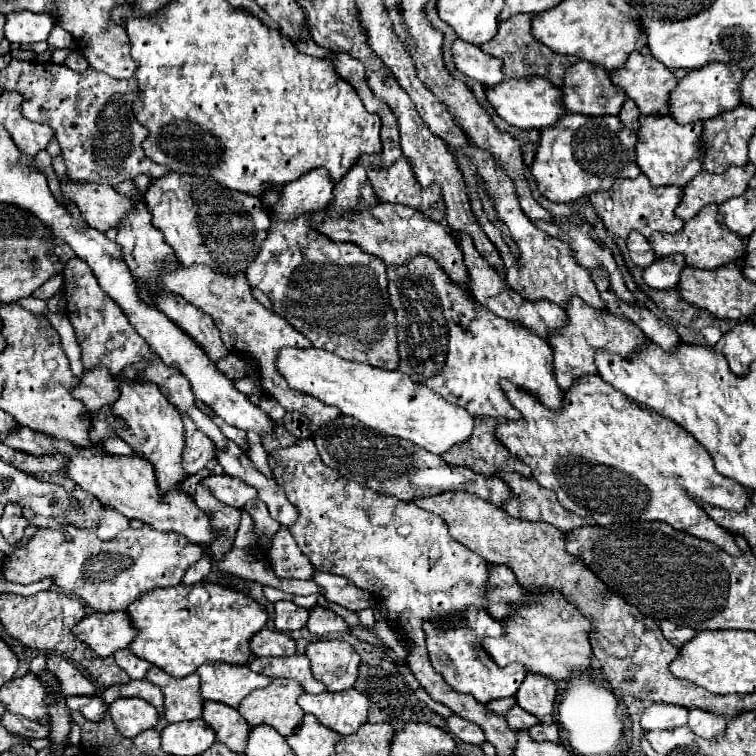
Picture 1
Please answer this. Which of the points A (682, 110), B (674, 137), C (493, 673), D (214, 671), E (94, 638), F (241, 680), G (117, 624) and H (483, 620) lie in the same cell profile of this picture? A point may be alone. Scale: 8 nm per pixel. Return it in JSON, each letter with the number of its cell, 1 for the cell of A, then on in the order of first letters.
{"A":1,"B":2,"C":3,"D":4,"E":5,"F":4,"G":5,"H":3}

